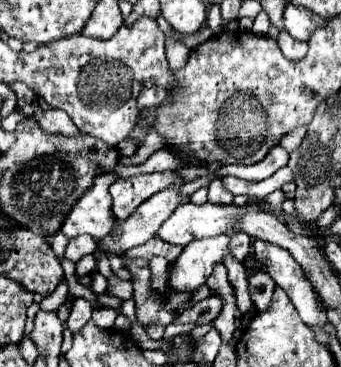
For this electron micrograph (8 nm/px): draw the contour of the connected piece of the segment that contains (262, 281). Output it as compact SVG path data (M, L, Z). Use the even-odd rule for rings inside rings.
M258 271L254 275L250 275L248 279L248 289L250 289L250 297L254 301L254 305L258 309L268 307L270 297L272 297L272 289L274 289L274 281L272 277L268 277L264 271Z

